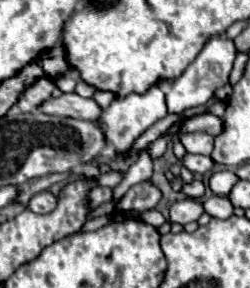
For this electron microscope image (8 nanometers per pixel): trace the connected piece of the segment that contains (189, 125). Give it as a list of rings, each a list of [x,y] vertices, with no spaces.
[[[212,113],[194,115],[194,117],[190,117],[182,125],[182,133],[184,131],[204,131],[208,135],[218,135],[218,131],[222,131],[222,119],[216,117],[216,115],[212,115]]]

